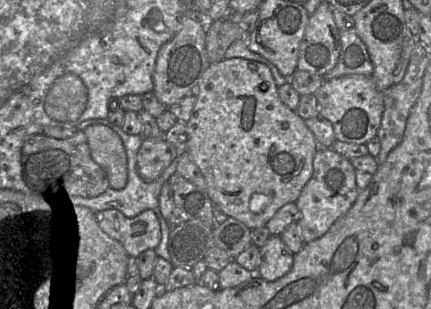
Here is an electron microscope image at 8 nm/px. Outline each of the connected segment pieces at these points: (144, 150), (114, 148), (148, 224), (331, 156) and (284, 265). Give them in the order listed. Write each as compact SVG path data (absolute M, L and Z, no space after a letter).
M143 138L137 153L137 173L145 182L155 181L177 157L177 151L165 139Z
M100 124L90 125L83 132L91 157L105 171L109 187L123 189L127 184L127 156L120 137Z
M104 210L95 215L100 228L111 238L117 240L130 258L137 258L148 249L155 249L161 240L160 223L152 210L144 210L133 218L125 217L117 210Z
M319 147L313 160L313 174L295 202L299 210L297 221L300 235L305 243L321 237L331 225L346 214L359 194L356 172L350 160L332 148Z
M270 235L266 243L260 247L260 256L261 264L256 274L267 281L274 281L284 276L294 261L294 254L280 235Z

